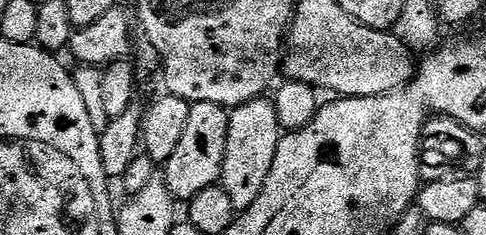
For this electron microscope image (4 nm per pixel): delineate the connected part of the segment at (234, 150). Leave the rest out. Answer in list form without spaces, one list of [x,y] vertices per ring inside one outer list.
[[[271,99],[251,100],[231,109],[226,136],[226,158],[222,162],[222,174],[218,181],[221,188],[230,194],[237,213],[254,206],[254,198],[262,194],[266,178],[270,178],[270,166],[274,166],[274,154],[278,154],[278,142],[282,135],[280,118]]]

